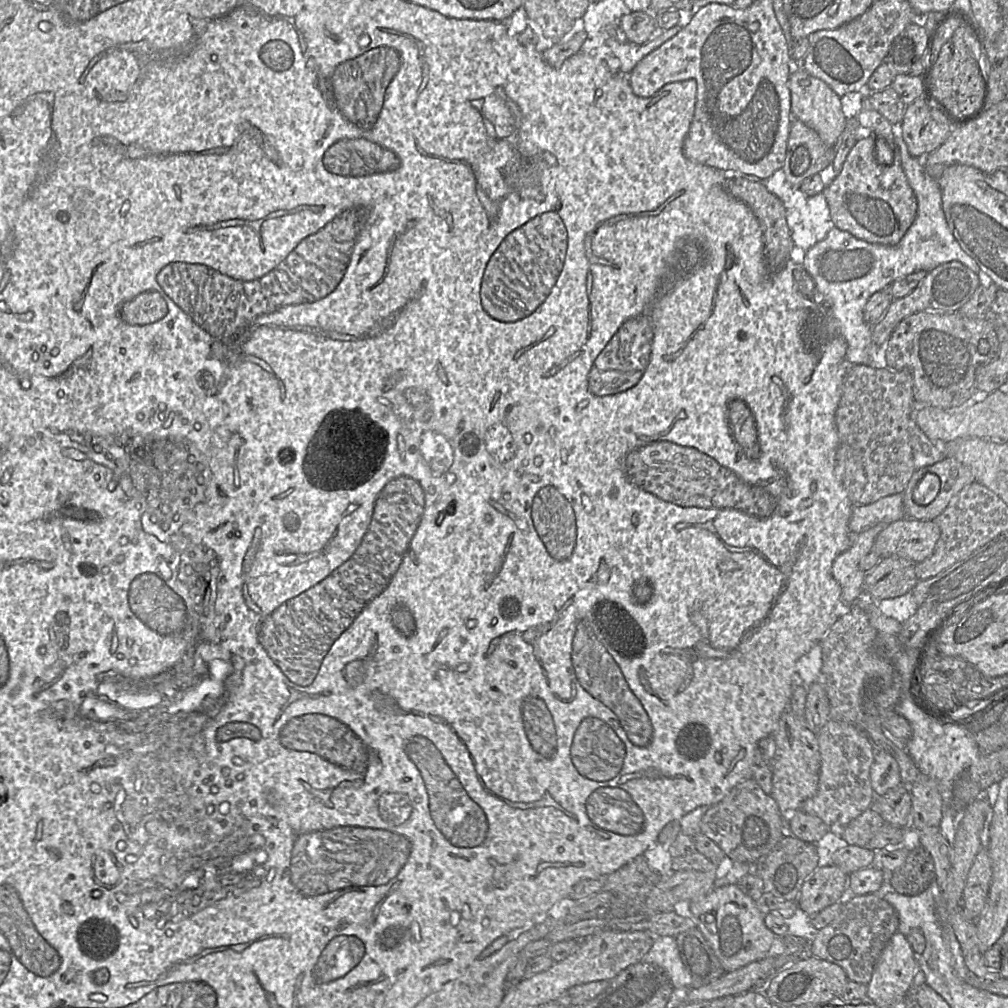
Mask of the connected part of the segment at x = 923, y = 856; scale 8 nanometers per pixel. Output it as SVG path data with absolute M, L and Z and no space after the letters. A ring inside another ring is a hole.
M922 846L910 850L905 862L890 874L891 888L906 896L922 893L934 880L933 859Z

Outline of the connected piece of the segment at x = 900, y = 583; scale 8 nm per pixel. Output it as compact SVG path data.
M890 556L865 572L863 591L874 600L895 598L910 592L918 582L914 562Z

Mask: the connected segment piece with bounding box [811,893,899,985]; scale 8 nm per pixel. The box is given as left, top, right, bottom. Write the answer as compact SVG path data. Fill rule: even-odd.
M873 893L852 895L844 904L843 911L829 925L813 935L813 956L839 965L848 980L867 985L873 967L890 938L898 931L899 919L896 910L887 901Z

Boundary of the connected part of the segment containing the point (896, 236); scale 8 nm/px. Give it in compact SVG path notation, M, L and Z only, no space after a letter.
M874 135L857 140L842 170L829 178L823 193L835 227L869 243L892 246L900 242L913 223L918 205L903 171L900 152L894 145L889 146L893 156L890 165L883 164L889 162L890 156L887 160L875 155L875 146L883 144L888 146L883 138Z

